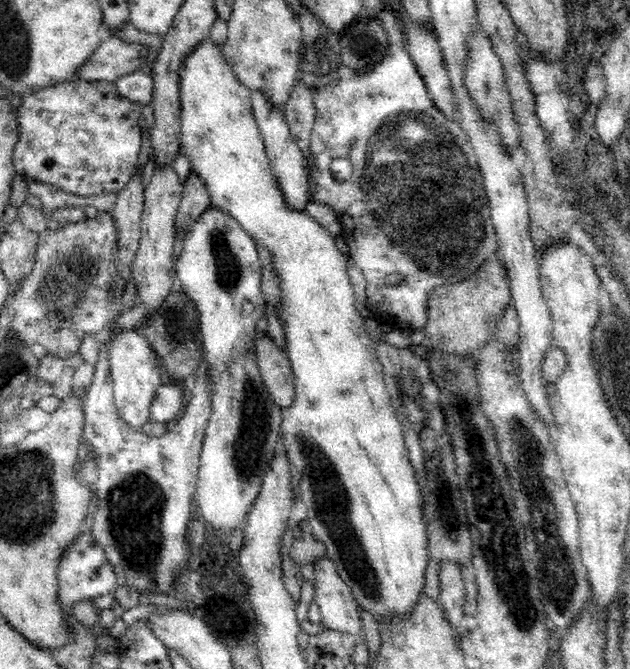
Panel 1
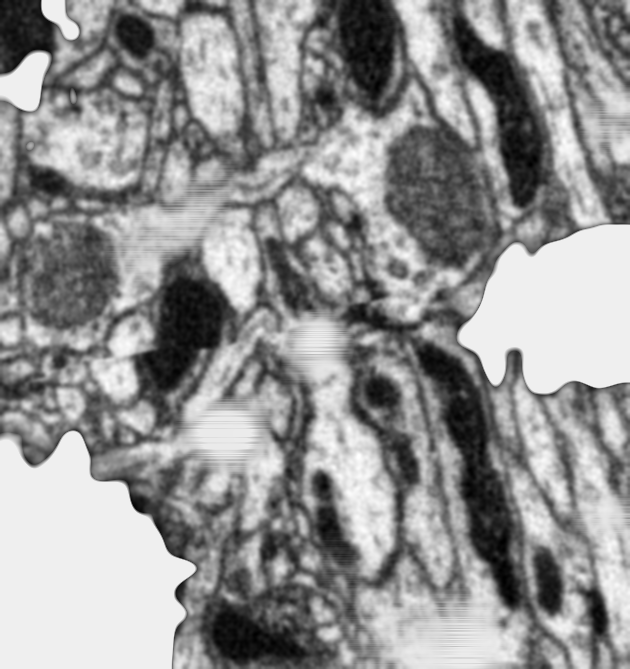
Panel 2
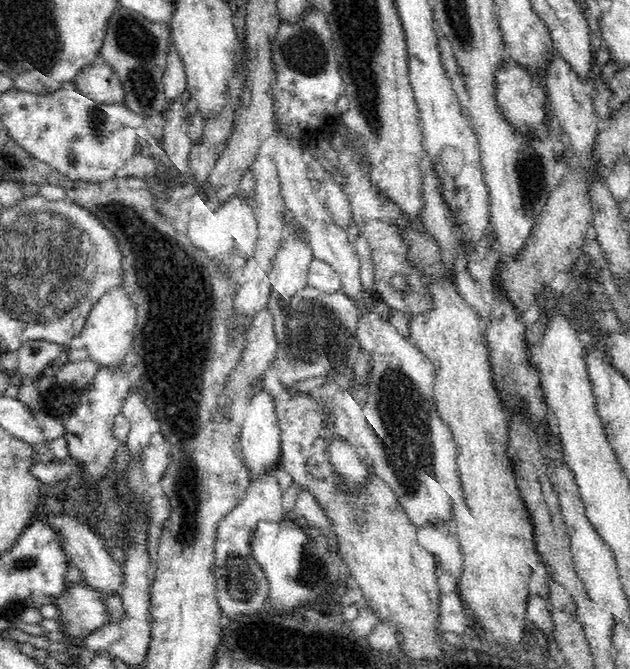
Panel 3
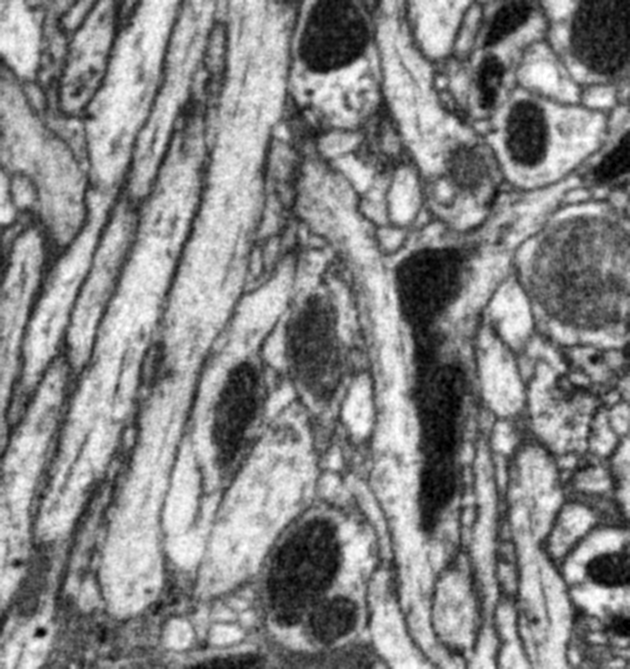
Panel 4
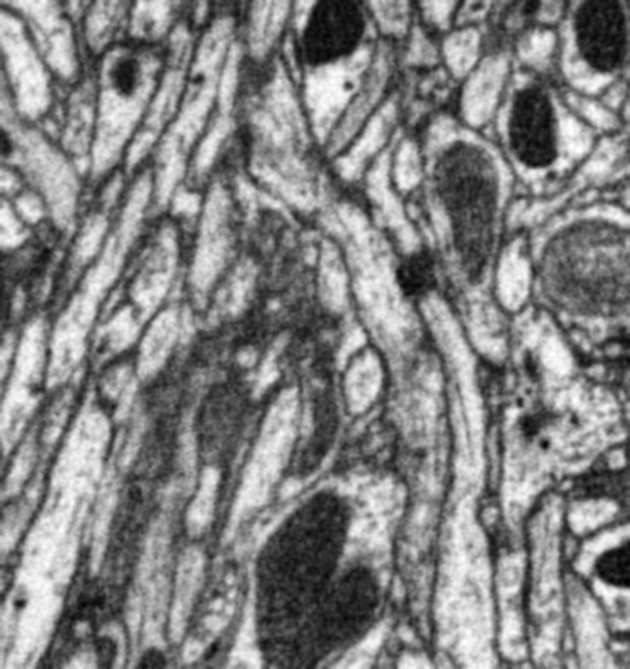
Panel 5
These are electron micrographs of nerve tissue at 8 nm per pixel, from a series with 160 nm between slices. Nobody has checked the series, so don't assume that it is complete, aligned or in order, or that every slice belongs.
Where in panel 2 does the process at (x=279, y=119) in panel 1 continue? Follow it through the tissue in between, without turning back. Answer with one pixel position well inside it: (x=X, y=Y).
(x=298, y=211)

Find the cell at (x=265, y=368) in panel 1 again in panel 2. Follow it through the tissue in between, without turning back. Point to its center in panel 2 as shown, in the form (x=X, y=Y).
(x=277, y=403)

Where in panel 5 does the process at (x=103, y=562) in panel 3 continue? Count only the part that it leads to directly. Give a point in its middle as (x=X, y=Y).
(x=585, y=515)

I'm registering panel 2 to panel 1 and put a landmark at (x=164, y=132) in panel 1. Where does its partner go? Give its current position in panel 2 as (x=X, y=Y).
(x=174, y=130)

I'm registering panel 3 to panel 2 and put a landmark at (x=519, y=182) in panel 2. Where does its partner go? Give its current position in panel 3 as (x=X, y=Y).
(x=518, y=193)

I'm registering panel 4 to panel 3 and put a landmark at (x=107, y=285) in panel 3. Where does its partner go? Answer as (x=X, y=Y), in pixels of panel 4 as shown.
(x=513, y=294)

